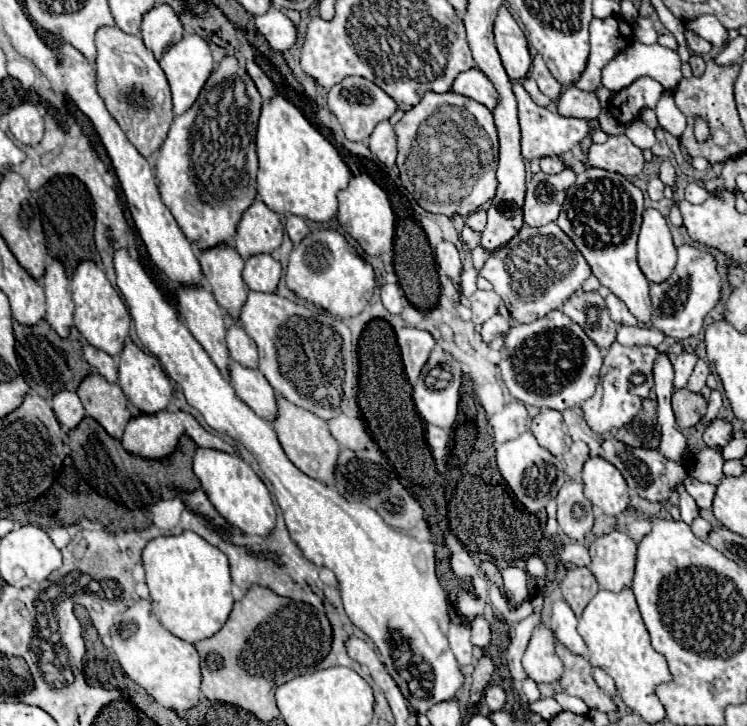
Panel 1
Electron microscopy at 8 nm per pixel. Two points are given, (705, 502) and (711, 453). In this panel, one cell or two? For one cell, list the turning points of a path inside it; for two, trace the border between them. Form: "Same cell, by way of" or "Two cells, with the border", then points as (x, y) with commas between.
Two cells, with the border (688, 475), (691, 475), (693, 478), (696, 478), (700, 483), (712, 484), (717, 487)

